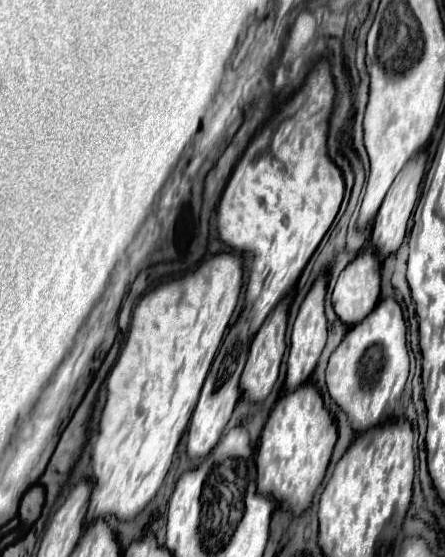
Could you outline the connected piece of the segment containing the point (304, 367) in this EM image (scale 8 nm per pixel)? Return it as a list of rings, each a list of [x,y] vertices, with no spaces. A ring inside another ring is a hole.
[[[318,275],[314,285],[308,291],[304,303],[300,305],[300,311],[298,311],[294,327],[292,327],[288,373],[286,373],[286,387],[288,389],[300,387],[310,377],[310,373],[314,371],[314,367],[318,363],[318,357],[324,349],[326,335],[328,335],[328,321],[326,321],[326,315],[324,315],[324,295],[326,295],[326,275]]]

